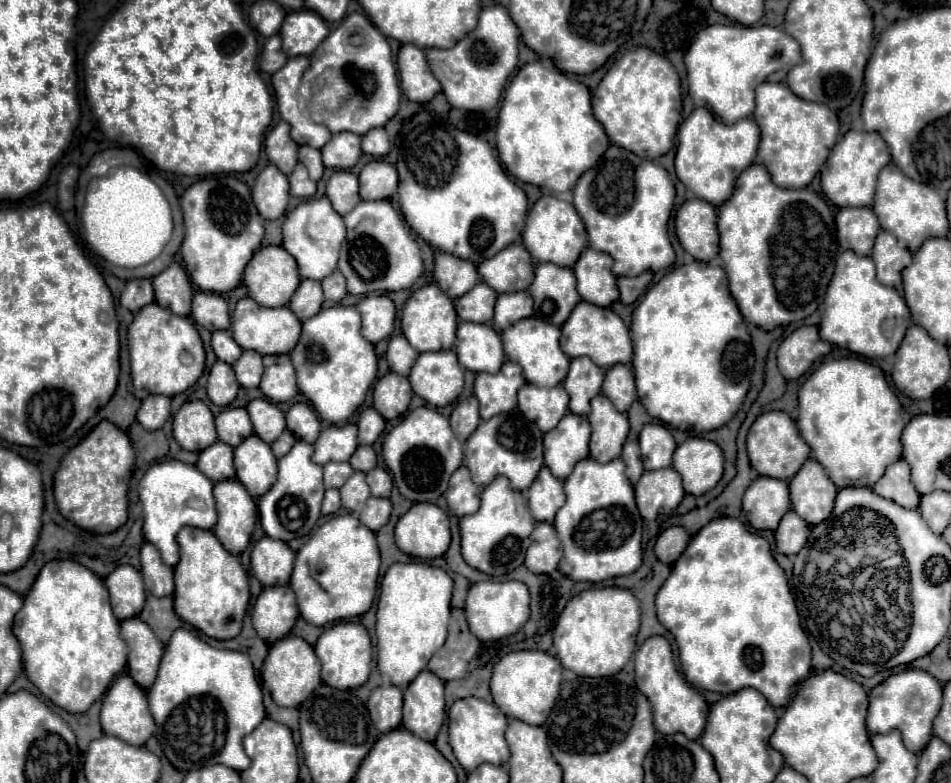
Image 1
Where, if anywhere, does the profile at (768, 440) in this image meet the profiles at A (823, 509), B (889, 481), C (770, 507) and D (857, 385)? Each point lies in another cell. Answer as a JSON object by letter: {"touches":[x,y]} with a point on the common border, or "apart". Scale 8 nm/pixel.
{"A":{"touches":[799,468]},"B":"apart","C":{"touches":[774,478]},"D":{"touches":[803,438]}}

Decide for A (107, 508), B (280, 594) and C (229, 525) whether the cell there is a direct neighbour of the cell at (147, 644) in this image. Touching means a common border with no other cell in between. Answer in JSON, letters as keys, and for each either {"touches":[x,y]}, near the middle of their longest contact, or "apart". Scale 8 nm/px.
{"A":"apart","B":"apart","C":"apart"}

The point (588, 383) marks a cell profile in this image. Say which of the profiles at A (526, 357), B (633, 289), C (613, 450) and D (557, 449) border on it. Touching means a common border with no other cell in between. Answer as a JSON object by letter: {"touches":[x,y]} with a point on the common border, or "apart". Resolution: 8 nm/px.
{"A":{"touches":[567,371]},"B":"apart","C":{"touches":[590,403]},"D":{"touches":[577,414]}}

